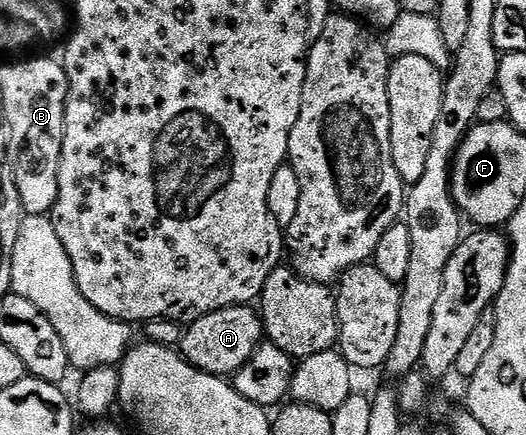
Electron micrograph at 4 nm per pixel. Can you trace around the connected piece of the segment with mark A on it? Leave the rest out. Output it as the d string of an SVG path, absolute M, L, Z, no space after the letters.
M253 307L221 308L212 314L204 314L204 318L189 321L182 333L180 354L200 372L230 378L252 358L263 340L262 318Z

